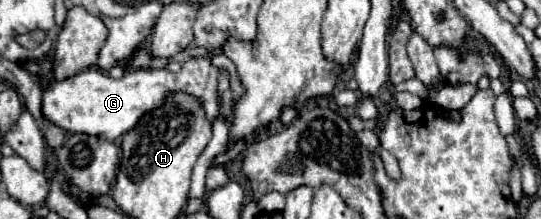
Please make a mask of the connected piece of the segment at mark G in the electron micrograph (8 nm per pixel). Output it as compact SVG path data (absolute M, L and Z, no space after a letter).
M189 59L183 63L183 69L179 73L171 73L167 69L135 69L125 71L121 79L113 79L107 73L91 67L63 81L45 85L41 111L49 123L69 133L87 133L103 137L107 141L115 141L123 133L131 131L143 113L159 107L169 93L185 91L201 101L207 119L213 121L219 115L217 75L219 69L213 67L209 59Z

